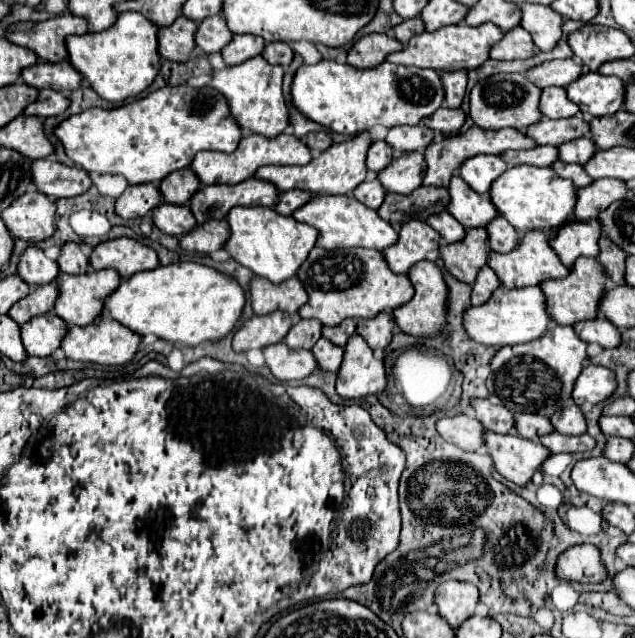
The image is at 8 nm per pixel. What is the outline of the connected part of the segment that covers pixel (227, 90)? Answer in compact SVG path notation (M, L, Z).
M259 55L251 61L245 61L243 65L213 71L211 87L227 97L231 105L231 115L245 131L265 137L277 137L289 127L289 109L283 97L283 73L285 71L281 65L271 65Z

